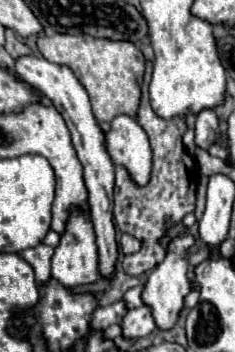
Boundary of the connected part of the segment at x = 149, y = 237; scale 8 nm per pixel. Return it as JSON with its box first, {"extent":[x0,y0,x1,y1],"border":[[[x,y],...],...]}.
{"extent":[114,62,198,276],"border":[[[146,62],[146,72],[144,72],[144,82],[142,82],[142,104],[138,110],[138,122],[146,130],[150,138],[150,146],[154,152],[152,158],[152,174],[150,182],[146,186],[138,186],[132,182],[130,174],[126,168],[118,166],[116,168],[116,186],[114,186],[114,220],[122,232],[132,234],[142,242],[142,250],[136,254],[130,254],[124,258],[122,266],[126,274],[130,276],[142,276],[156,268],[166,250],[160,244],[164,234],[176,226],[178,222],[184,220],[186,214],[194,212],[196,206],[196,186],[198,186],[198,168],[194,158],[186,152],[182,144],[182,134],[186,132],[186,122],[182,116],[164,120],[154,114],[148,98],[148,82],[152,74],[152,62]]]}

